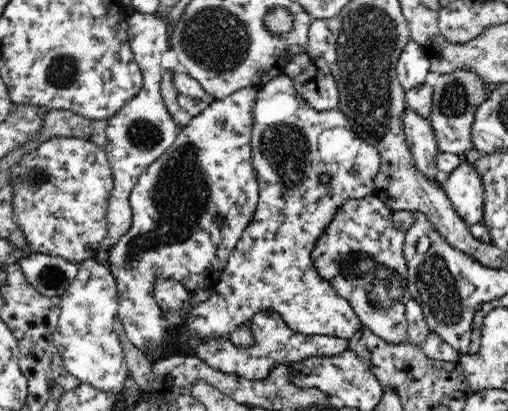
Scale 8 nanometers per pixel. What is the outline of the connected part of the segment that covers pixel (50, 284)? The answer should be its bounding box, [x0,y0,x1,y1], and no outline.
[17,252,79,297]

